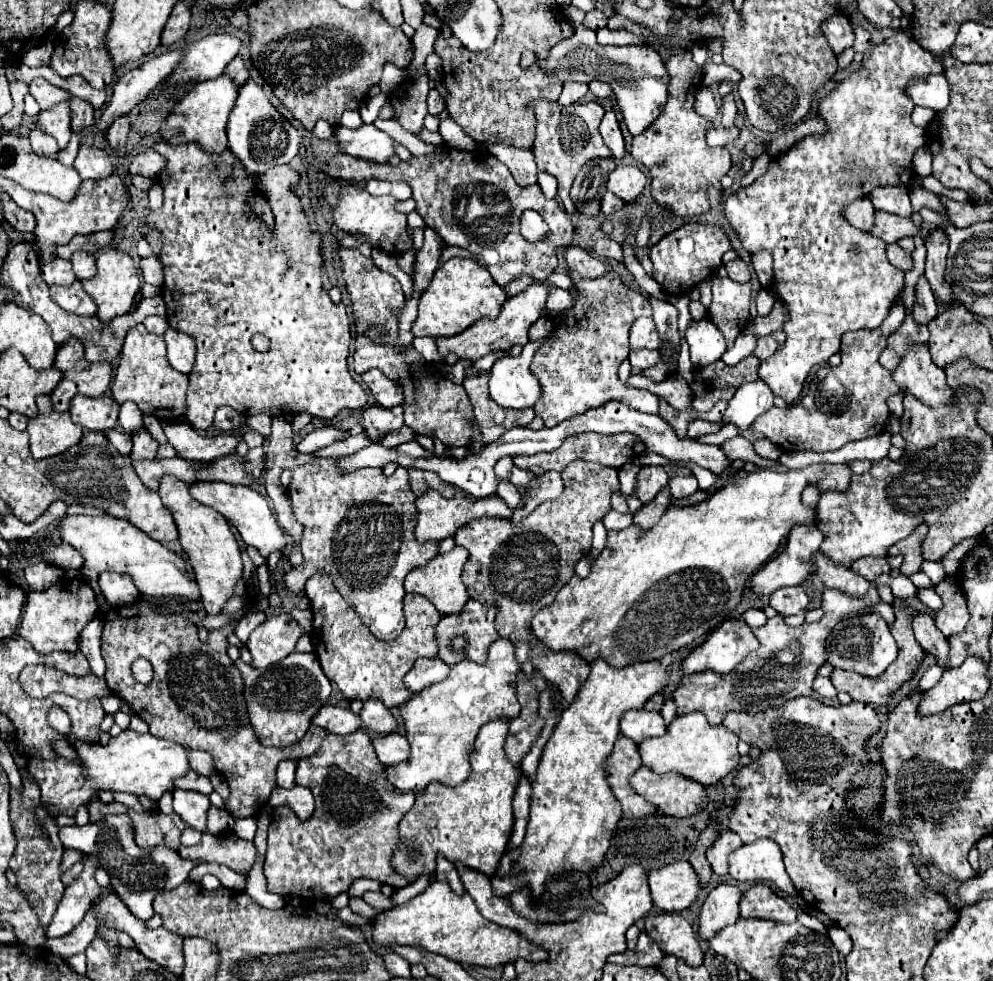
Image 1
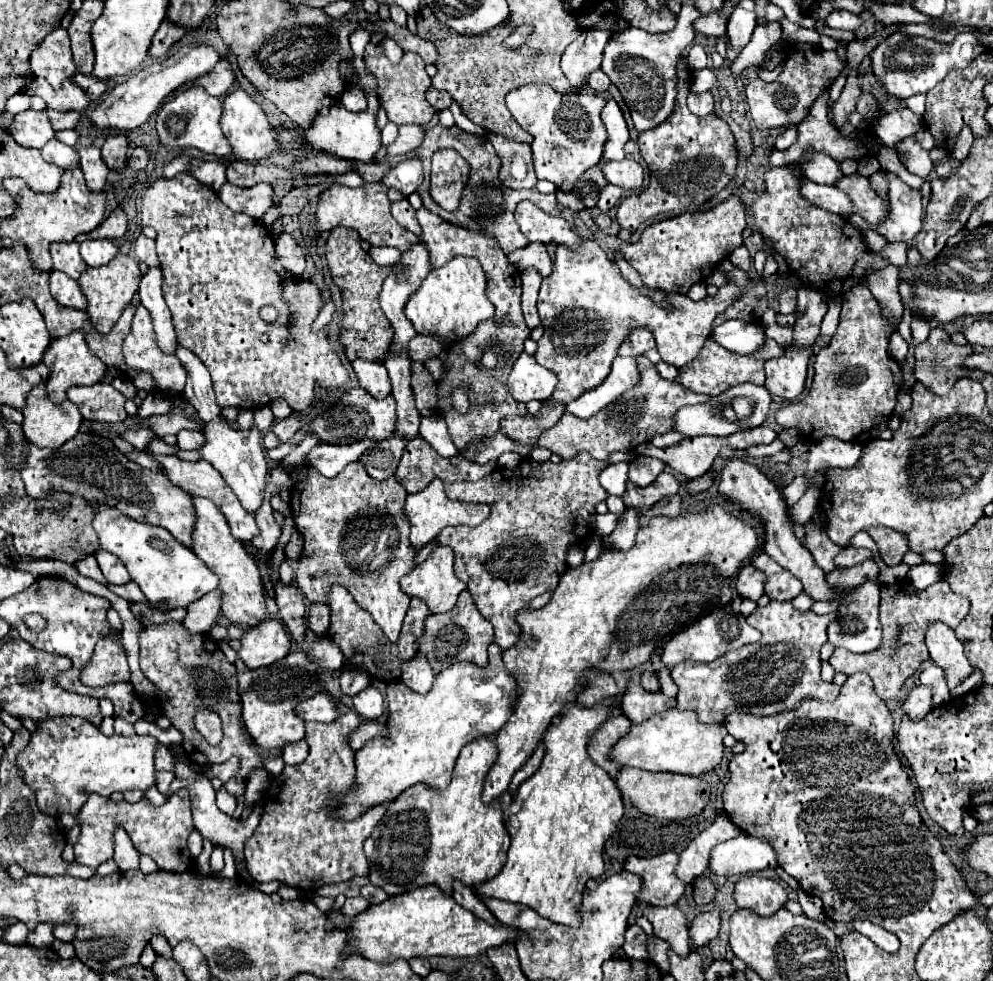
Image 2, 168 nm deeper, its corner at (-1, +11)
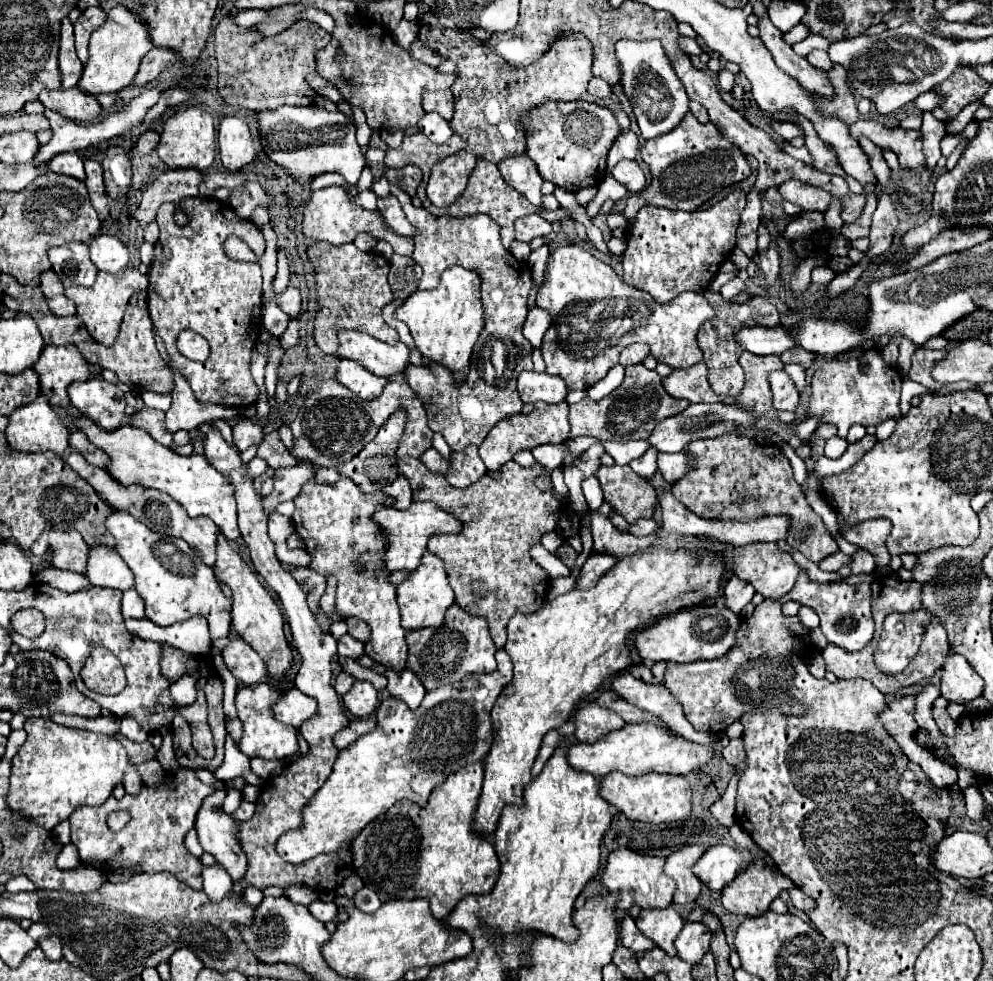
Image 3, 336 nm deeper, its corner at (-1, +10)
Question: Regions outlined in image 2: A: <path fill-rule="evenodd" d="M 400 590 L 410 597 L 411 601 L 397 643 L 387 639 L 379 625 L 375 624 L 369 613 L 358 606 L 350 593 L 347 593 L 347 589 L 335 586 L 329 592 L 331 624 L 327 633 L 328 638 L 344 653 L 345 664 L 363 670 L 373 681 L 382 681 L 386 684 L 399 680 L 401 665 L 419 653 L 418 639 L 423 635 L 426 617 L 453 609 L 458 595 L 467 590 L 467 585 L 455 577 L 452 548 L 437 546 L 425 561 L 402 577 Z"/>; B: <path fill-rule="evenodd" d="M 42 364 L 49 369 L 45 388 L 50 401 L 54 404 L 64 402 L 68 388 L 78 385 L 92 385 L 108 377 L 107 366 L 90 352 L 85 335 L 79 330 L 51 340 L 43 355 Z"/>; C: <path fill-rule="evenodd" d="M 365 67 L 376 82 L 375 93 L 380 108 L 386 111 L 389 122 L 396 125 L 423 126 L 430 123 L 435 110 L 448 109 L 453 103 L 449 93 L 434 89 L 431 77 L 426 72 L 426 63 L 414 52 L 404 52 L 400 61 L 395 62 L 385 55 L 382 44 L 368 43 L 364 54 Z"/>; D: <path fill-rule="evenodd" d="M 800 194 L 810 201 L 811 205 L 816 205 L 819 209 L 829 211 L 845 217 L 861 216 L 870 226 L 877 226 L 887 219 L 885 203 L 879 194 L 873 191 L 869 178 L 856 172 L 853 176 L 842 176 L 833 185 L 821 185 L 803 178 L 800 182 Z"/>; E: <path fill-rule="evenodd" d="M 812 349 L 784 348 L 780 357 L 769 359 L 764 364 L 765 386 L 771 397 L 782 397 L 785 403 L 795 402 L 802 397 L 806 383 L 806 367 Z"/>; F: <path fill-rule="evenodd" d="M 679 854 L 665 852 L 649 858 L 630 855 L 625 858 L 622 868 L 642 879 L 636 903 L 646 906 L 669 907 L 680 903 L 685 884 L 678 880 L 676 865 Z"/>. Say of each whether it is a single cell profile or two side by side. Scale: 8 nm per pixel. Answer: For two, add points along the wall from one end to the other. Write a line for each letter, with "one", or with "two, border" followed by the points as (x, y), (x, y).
A: two, border (411, 598), (415, 596), (420, 599), (431, 613)
B: one
C: two, border (431, 86), (425, 91), (424, 95), (425, 99), (435, 109)
D: two, border (835, 186), (849, 199), (853, 214)
E: one
F: one

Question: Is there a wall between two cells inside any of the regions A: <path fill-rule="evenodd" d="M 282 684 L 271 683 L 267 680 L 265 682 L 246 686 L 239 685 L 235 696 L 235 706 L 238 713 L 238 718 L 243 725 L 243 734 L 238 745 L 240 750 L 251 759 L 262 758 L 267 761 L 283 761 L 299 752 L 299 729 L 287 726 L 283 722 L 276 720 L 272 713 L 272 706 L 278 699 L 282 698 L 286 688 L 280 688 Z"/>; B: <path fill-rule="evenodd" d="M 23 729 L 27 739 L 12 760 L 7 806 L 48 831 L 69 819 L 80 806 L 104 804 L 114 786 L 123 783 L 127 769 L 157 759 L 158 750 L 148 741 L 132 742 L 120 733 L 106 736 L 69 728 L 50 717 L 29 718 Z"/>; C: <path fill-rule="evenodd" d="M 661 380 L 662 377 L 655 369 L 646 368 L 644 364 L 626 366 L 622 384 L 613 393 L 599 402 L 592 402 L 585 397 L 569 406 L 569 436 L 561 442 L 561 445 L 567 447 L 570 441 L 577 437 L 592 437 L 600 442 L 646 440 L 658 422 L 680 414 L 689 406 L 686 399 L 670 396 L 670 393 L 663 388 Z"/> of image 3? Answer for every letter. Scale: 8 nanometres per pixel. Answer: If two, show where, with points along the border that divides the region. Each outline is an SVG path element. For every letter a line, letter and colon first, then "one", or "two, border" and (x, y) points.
A: one
B: two, border (113, 735), (125, 749), (128, 759), (134, 767)
C: one

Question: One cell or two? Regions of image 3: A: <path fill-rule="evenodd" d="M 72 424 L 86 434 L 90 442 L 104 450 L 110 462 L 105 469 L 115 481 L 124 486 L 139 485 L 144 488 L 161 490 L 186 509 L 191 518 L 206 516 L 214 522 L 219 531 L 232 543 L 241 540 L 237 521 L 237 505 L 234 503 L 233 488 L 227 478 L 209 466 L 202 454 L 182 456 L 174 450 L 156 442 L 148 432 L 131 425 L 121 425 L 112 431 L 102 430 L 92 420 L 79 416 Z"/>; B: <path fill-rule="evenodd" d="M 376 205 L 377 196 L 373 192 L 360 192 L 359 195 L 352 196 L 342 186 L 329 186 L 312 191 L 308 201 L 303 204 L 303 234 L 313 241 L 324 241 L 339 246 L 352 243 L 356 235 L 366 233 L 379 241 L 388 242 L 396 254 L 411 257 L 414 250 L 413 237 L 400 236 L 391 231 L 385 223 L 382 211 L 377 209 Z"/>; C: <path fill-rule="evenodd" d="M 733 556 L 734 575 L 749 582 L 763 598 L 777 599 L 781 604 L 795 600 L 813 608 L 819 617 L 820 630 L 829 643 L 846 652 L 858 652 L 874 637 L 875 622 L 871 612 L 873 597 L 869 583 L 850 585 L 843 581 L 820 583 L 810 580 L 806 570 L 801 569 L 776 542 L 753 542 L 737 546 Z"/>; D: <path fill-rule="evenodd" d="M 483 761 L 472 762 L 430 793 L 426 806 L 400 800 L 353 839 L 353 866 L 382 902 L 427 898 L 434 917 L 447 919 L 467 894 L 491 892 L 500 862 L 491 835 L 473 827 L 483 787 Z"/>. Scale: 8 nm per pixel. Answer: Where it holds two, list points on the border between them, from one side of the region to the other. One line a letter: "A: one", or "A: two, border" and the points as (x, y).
A: one
B: two, border (352, 196), (351, 198), (360, 205), (369, 209), (376, 209)
C: two, border (801, 569), (793, 588), (777, 599)
D: one

